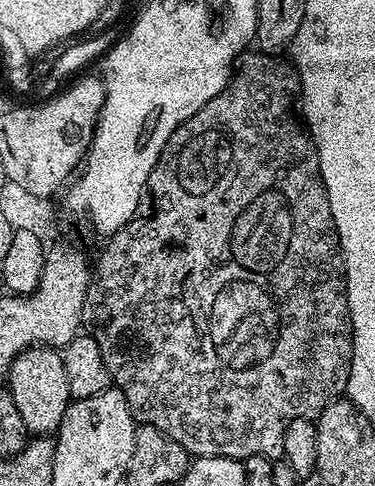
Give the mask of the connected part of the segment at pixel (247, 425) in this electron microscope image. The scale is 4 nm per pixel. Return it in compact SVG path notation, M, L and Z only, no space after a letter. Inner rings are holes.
M258 49L248 50L238 60L237 70L232 74L227 87L221 89L221 93L217 93L217 97L213 97L213 101L209 101L197 113L193 113L193 117L185 120L173 133L173 137L169 137L153 173L149 173L149 181L145 192L147 198L145 211L147 207L148 215L143 215L144 213L136 214L134 219L130 219L122 229L110 236L104 242L107 244L104 245L103 252L99 255L99 264L96 262L93 267L91 286L87 289L85 305L83 306L82 326L85 328L86 334L91 335L93 341L97 341L97 346L101 349L101 357L105 357L105 365L111 374L112 384L125 397L125 401L131 406L131 411L135 414L136 420L140 424L157 428L173 441L177 441L177 445L184 447L188 456L191 457L220 455L221 457L242 461L254 455L264 455L265 458L272 461L282 460L283 438L289 421L294 419L318 419L320 413L340 398L347 389L347 378L351 372L351 310L347 304L347 276L343 265L343 252L339 249L339 234L333 221L333 209L329 209L329 197L325 193L325 185L319 172L319 153L315 150L315 144L312 143L310 134L305 130L304 124L297 118L297 96L300 91L299 74L286 58L278 55L265 55Z

